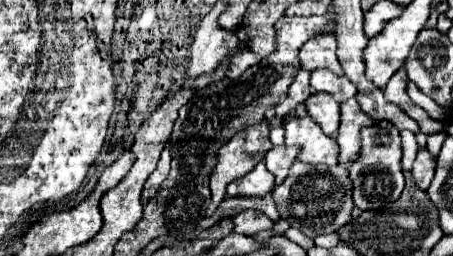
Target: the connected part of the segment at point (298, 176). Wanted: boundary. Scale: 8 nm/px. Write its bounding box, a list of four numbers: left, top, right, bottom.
[272,162,354,238]

